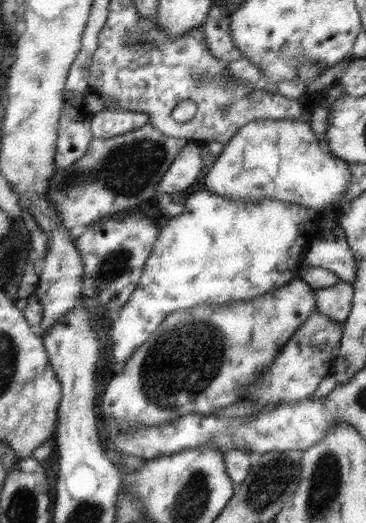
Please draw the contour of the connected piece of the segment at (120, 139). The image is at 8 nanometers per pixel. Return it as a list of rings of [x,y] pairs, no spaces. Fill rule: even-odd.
[[[150,123],[112,138],[92,137],[82,158],[70,166],[56,169],[55,175],[49,178],[47,198],[49,198],[53,208],[57,210],[63,226],[77,236],[83,228],[94,221],[116,214],[116,212],[122,212],[122,210],[125,212],[131,210],[136,207],[136,204],[141,204],[143,200],[155,195],[156,186],[160,179],[168,171],[187,142],[188,140],[185,138],[164,136]]]

